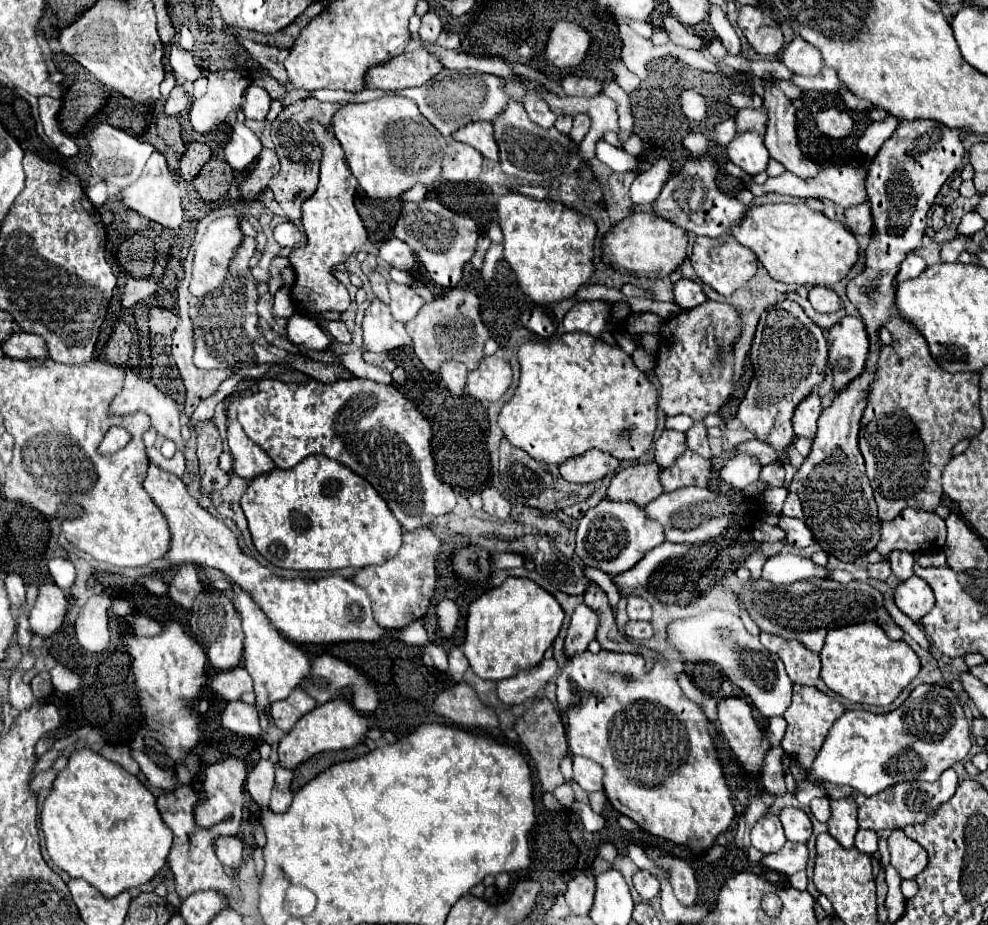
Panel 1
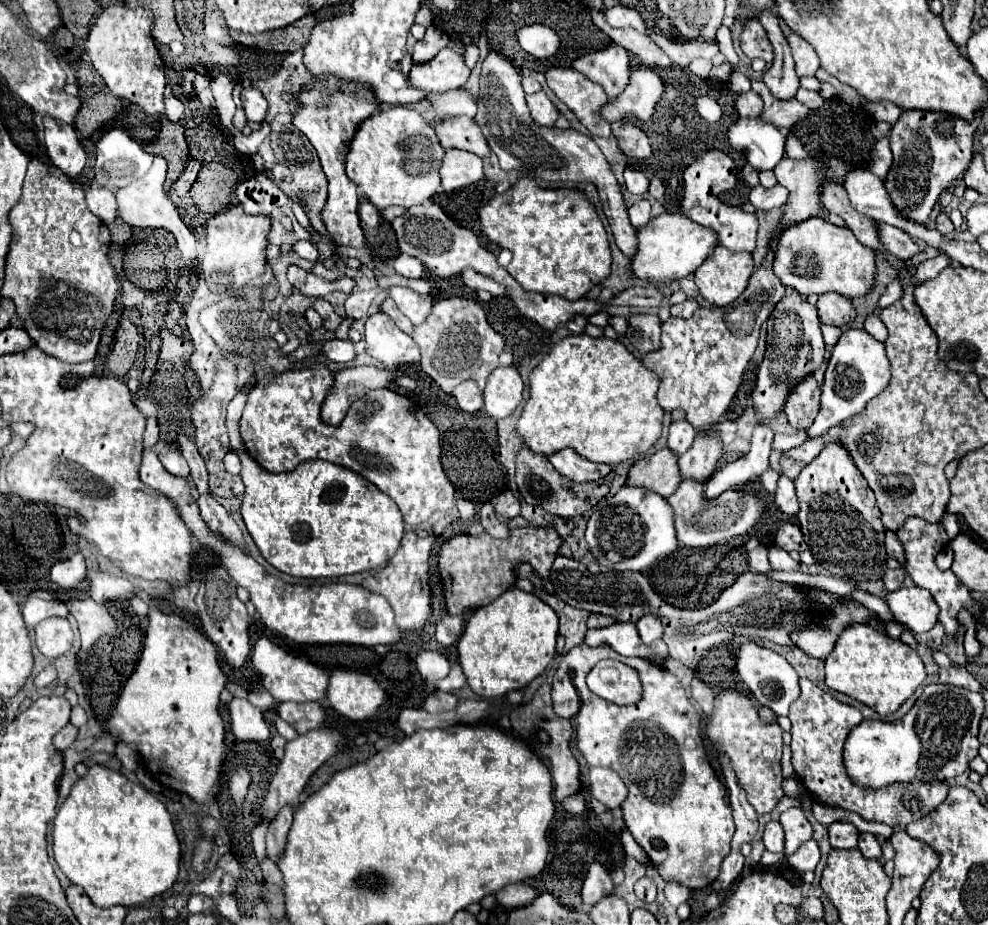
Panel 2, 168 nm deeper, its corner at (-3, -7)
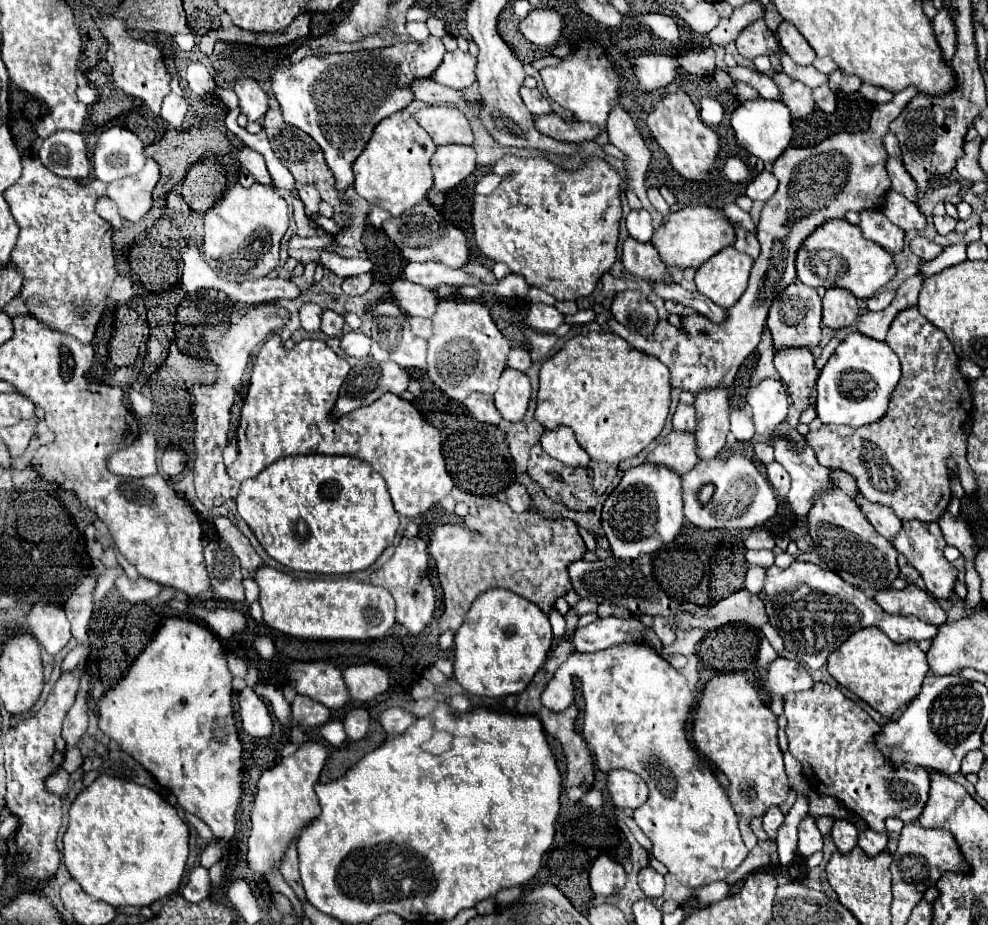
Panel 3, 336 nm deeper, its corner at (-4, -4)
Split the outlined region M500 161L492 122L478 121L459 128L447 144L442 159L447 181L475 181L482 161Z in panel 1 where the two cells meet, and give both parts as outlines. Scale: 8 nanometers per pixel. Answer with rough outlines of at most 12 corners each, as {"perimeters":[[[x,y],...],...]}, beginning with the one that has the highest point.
{"perimeters":[[[492,122],[459,128],[452,140],[500,161]],[[450,140],[442,159],[447,181],[475,181],[483,160]]]}

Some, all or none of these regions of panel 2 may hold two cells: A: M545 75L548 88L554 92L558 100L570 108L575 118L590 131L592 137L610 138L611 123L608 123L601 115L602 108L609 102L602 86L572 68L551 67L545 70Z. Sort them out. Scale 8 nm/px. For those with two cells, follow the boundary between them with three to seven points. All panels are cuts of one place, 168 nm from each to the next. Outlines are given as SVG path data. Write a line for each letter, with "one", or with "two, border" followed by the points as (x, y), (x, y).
A: one

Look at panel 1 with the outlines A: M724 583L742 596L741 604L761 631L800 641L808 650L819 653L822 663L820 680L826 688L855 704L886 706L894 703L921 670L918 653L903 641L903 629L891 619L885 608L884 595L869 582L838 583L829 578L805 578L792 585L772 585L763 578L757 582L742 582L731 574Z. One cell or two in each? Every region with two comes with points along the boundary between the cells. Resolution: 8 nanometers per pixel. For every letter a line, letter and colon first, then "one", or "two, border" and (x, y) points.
A: two, border (902, 640), (891, 639), (876, 622), (855, 622), (832, 628), (825, 635), (819, 653)

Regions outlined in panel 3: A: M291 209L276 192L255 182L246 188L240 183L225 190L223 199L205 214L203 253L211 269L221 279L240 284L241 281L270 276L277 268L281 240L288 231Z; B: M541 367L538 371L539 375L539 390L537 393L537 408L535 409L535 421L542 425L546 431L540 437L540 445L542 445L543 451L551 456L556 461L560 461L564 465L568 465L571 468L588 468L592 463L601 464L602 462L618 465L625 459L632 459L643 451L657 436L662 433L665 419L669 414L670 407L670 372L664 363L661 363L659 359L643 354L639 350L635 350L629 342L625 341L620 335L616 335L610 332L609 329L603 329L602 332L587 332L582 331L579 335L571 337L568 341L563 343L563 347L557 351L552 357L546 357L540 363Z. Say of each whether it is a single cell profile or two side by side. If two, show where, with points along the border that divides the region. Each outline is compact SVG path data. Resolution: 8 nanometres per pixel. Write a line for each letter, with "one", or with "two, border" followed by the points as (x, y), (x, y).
A: one
B: two, border (546, 431), (561, 425), (567, 426), (573, 432), (576, 442), (593, 462)

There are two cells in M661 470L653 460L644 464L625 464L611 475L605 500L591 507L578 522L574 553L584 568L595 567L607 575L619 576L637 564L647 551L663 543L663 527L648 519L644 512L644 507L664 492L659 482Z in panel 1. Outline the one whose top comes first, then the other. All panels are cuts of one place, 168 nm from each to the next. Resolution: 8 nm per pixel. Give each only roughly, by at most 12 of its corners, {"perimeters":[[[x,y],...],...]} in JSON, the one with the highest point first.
{"perimeters":[[[658,463],[611,475],[605,500],[646,507],[664,491]],[[636,503],[578,522],[575,559],[619,576],[664,540]]]}

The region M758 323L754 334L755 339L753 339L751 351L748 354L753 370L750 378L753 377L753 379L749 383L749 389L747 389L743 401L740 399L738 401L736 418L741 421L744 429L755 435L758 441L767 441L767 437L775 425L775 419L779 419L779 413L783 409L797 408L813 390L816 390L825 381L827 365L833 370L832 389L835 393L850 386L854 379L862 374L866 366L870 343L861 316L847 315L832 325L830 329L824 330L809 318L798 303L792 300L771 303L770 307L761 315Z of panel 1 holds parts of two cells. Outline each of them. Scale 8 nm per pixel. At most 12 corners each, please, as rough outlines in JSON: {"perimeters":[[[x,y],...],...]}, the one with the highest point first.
{"perimeters":[[[771,303],[736,418],[767,441],[779,413],[825,381],[826,330]],[[861,316],[826,329],[832,389],[850,386],[866,366],[870,343]]]}

